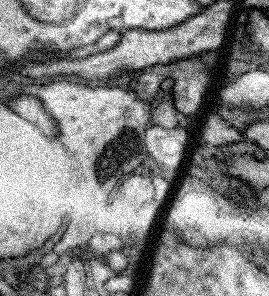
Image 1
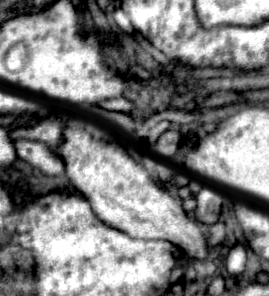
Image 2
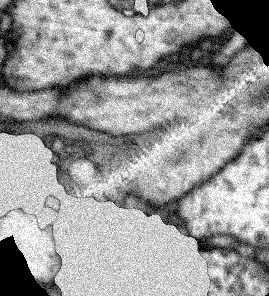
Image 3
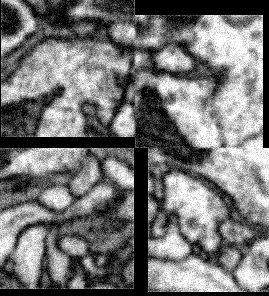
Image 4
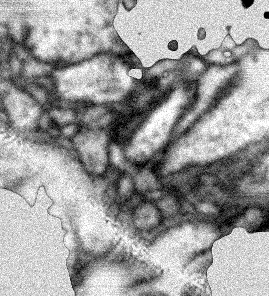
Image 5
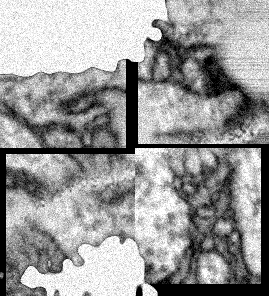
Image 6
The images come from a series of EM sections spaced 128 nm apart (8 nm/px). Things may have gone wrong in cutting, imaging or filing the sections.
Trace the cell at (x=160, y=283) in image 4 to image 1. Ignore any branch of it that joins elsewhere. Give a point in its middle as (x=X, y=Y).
(x=101, y=244)

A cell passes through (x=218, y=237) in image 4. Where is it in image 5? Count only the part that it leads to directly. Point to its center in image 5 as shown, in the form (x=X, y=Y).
(x=91, y=146)

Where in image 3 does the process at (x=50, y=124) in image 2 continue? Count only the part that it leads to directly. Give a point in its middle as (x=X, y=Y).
(x=249, y=56)

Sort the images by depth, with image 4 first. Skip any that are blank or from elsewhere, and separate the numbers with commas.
4, 1, 5, 2, 3, 6

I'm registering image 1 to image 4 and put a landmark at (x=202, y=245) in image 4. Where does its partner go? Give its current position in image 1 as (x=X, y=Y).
(x=90, y=259)

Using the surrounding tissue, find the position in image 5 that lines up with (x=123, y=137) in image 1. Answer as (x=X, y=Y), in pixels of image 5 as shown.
(x=106, y=189)

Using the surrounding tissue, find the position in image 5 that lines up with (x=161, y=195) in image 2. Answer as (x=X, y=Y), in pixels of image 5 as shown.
(x=78, y=109)

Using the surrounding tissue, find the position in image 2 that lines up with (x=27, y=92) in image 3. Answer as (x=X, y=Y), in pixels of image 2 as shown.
(x=179, y=243)

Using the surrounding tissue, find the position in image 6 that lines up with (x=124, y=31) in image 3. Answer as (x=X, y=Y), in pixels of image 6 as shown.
(x=68, y=245)

